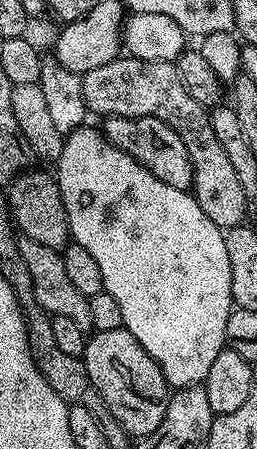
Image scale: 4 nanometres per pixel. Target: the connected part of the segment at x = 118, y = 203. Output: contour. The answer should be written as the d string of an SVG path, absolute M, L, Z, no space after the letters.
M91 125L79 127L72 135L64 138L57 167L59 167L59 171L57 170L59 188L61 189L61 197L65 201L65 213L69 217L72 240L97 260L97 266L101 269L101 277L103 278L103 290L108 291L116 299L118 307L121 308L123 326L129 333L133 333L133 337L137 337L137 341L143 346L145 353L149 353L149 357L153 357L153 361L157 361L168 388L178 389L202 385L205 377L209 377L209 369L213 366L213 360L217 358L217 353L225 350L227 341L225 325L233 310L229 253L225 253L224 232L217 225L213 225L213 221L209 221L209 217L205 217L201 205L197 205L191 191L173 189L173 185L165 185L161 181L157 181L157 177L153 177L153 173L149 173L149 169L145 169L140 163L133 161L133 157L129 157L129 153L121 153L121 149L114 147L103 136L102 130L95 128L94 131Z

